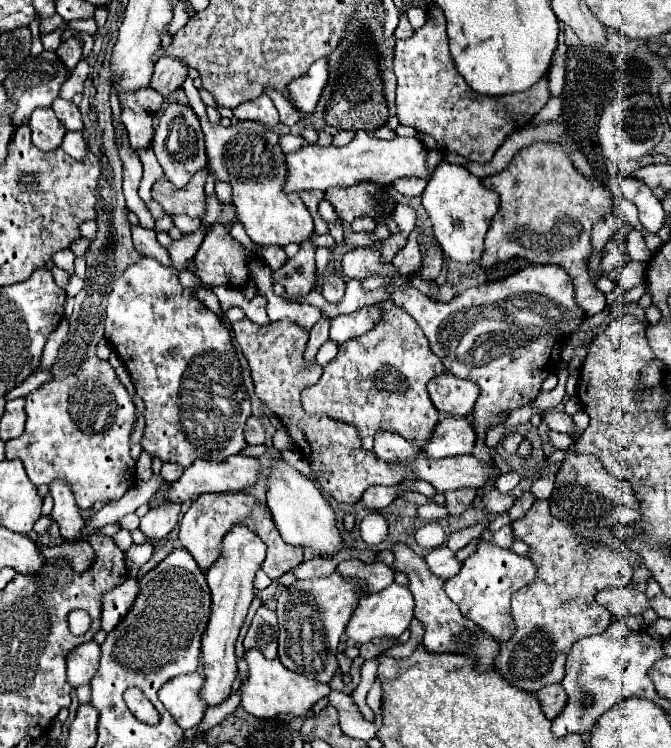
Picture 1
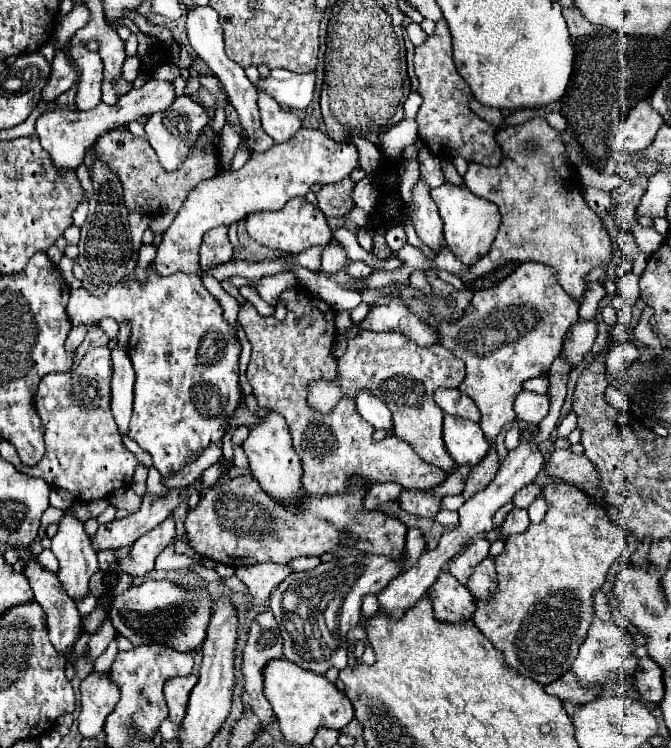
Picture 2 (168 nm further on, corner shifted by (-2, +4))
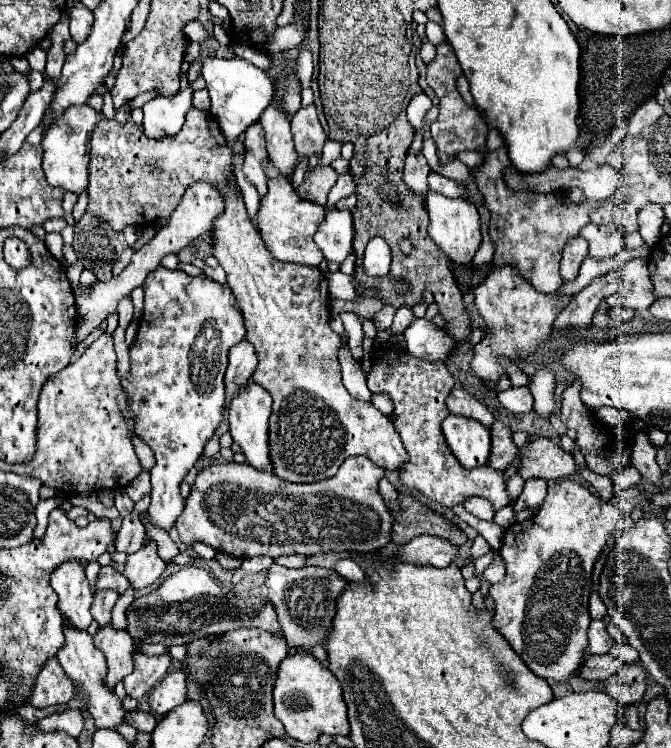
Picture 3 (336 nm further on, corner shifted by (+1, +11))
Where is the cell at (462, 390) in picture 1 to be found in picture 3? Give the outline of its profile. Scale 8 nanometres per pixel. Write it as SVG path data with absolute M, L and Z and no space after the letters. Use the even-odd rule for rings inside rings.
M452 389L452 393L448 395L446 405L448 405L448 409L450 409L452 415L476 419L476 421L480 421L488 429L494 423L494 415L486 409L486 405L482 405L476 397L472 397L470 393L466 393L462 389Z

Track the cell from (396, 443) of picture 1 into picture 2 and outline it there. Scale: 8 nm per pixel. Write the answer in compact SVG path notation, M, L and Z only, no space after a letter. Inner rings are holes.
M361 392L357 396L355 404L359 408L359 416L363 416L363 420L367 420L373 428L377 428L377 430L391 430L393 428L393 416L391 416L387 404L383 404L375 396L371 396L369 392Z

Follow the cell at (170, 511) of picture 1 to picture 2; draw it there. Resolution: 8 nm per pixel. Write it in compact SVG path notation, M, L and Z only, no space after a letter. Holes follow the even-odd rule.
M167 518L163 524L149 530L147 534L143 534L133 544L133 548L129 550L129 554L125 558L117 560L119 570L123 570L131 576L143 576L143 574L151 572L157 554L163 548L167 548L173 542L173 538L175 538L175 518Z

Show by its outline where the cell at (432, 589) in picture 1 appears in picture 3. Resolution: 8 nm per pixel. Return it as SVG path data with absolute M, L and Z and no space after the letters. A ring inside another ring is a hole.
M364 455L348 457L334 477L310 485L288 481L284 483L274 473L254 469L248 463L210 465L196 475L196 481L186 499L186 507L176 521L176 529L180 533L180 541L186 547L192 547L196 541L200 541L214 547L216 551L224 551L234 557L278 557L292 553L316 555L330 551L374 553L390 543L392 529L392 515L378 493L378 479L382 475L384 469Z

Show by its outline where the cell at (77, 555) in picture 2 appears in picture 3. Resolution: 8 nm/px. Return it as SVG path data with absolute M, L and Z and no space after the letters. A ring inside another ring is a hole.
M68 561L60 565L52 573L50 587L58 595L58 611L62 613L64 625L80 631L86 629L92 623L92 593L82 565L78 561Z

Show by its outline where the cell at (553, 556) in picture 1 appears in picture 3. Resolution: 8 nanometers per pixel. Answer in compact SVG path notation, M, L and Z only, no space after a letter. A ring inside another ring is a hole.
M564 479L548 487L548 495L538 515L526 519L524 523L514 523L506 529L500 549L500 555L506 561L506 575L500 583L490 587L490 597L496 603L494 625L538 677L562 683L570 681L570 677L574 677L582 667L588 647L586 631L590 625L590 575L608 537L622 527L622 519L624 515L616 505L604 503L600 497L590 493L588 487Z

